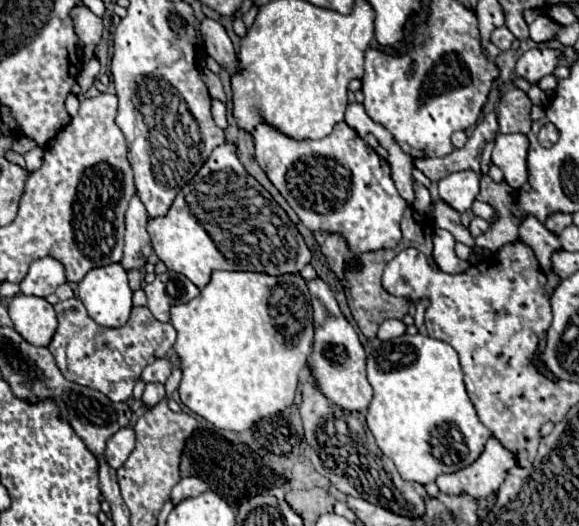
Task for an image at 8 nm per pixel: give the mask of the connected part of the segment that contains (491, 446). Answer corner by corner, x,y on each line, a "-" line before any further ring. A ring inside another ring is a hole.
490,438
482,456
474,464
460,472
438,476
436,484
444,494
466,494
474,500
484,500
498,490
498,486
504,482
506,470
512,466
516,466
514,454
506,450
496,438

